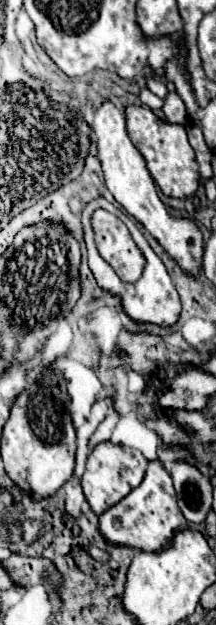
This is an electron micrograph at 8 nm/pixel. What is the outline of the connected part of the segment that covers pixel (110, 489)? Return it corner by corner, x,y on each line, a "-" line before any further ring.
100,442
98,446
94,446
94,450
88,454
86,472
82,476
82,488
92,510
96,514
102,514
114,504
118,504
126,494
130,494
142,482
146,464
148,460
142,456
140,450
122,444
112,444
112,442

